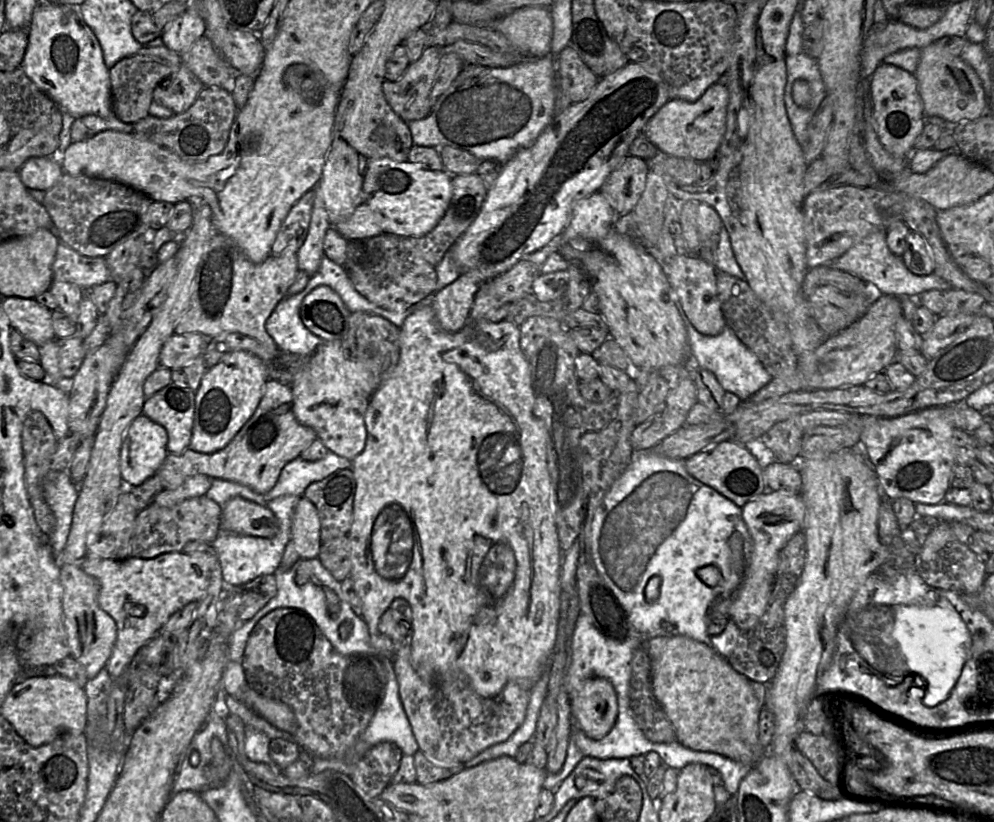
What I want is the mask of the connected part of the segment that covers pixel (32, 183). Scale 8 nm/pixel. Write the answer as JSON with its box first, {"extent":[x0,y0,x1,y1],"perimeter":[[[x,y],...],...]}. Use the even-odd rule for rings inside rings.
{"extent":[18,151,64,191],"perimeter":[[[55,151],[51,156],[29,158],[18,174],[27,189],[47,191],[62,177],[64,170]]]}

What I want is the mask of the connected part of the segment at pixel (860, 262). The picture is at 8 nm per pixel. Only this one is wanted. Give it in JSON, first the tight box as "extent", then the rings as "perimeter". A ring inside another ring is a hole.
{"extent":[822,231,952,296],"perimeter":[[[876,231],[850,248],[831,265],[822,266],[831,266],[832,268],[858,276],[862,280],[874,284],[882,294],[919,296],[932,289],[946,291],[952,288],[948,281],[934,273],[929,275],[916,275],[912,273],[905,266],[902,256],[891,252],[887,245],[886,237],[887,231]]]}

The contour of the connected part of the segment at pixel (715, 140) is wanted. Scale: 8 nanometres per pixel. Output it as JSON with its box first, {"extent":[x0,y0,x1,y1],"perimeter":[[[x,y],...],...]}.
{"extent":[642,83,729,161],"perimeter":[[[719,83],[712,84],[695,102],[672,98],[649,119],[642,132],[663,154],[706,161],[719,150],[725,135],[729,99],[728,88]]]}

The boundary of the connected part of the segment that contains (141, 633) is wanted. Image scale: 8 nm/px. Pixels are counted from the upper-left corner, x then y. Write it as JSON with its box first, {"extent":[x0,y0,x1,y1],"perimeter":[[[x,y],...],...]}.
{"extent":[77,552,221,680],"perimeter":[[[169,552],[151,559],[128,557],[123,560],[86,556],[77,564],[99,583],[99,605],[114,619],[117,625],[116,641],[106,664],[107,672],[114,680],[123,673],[139,650],[159,634],[162,626],[175,612],[190,602],[198,602],[205,596],[213,570],[216,567],[221,569],[216,554],[202,552],[190,554]]]}

